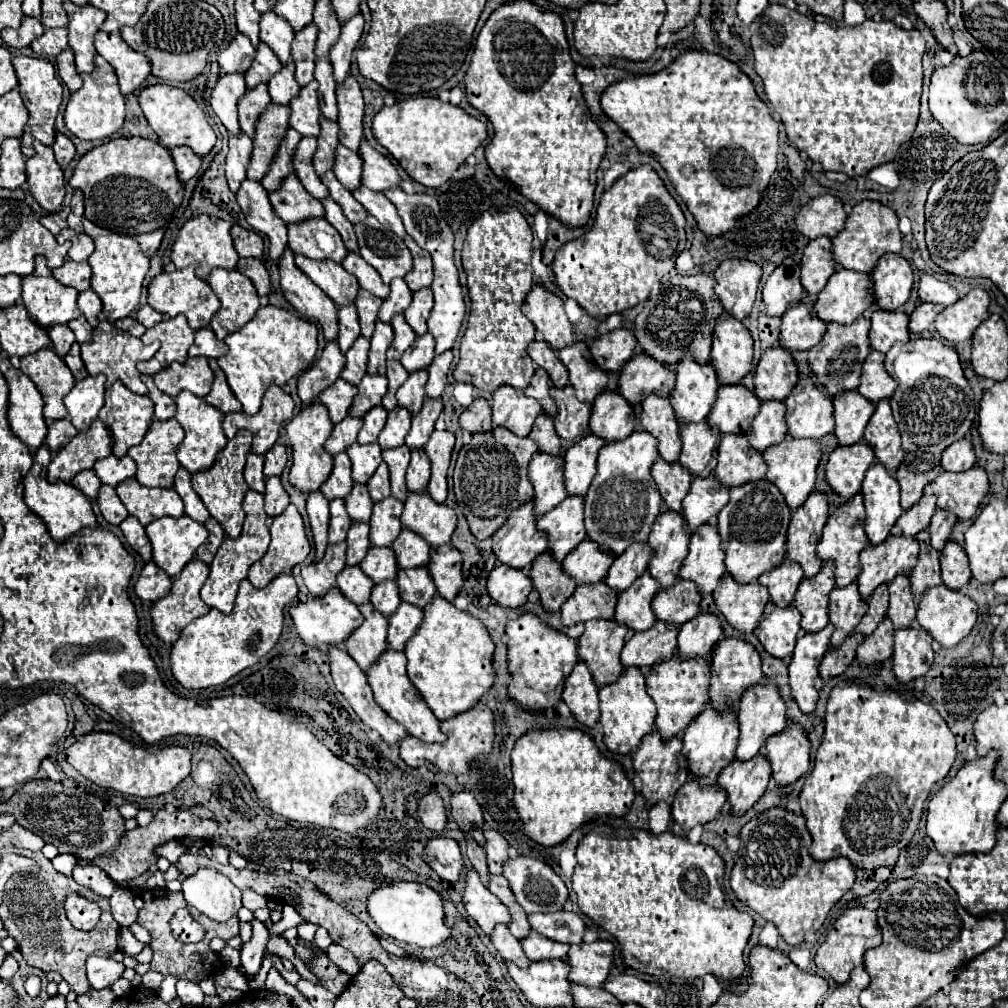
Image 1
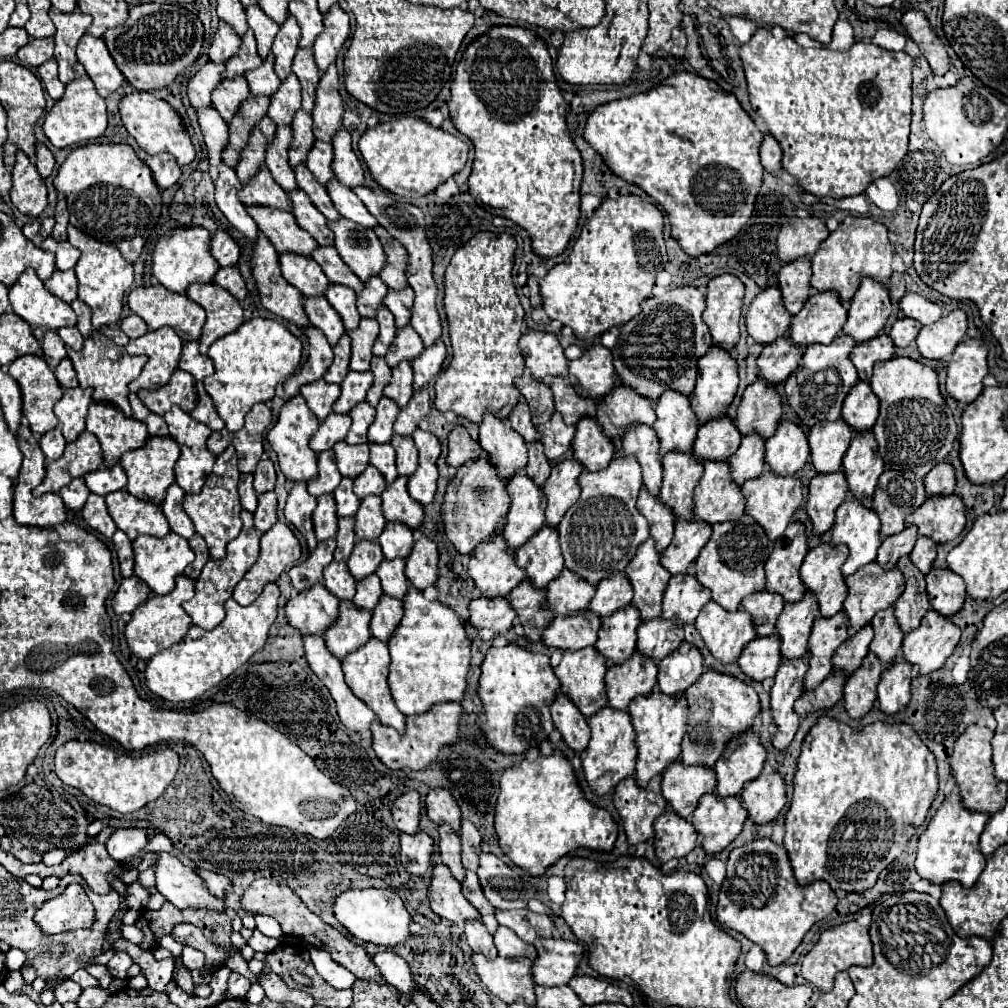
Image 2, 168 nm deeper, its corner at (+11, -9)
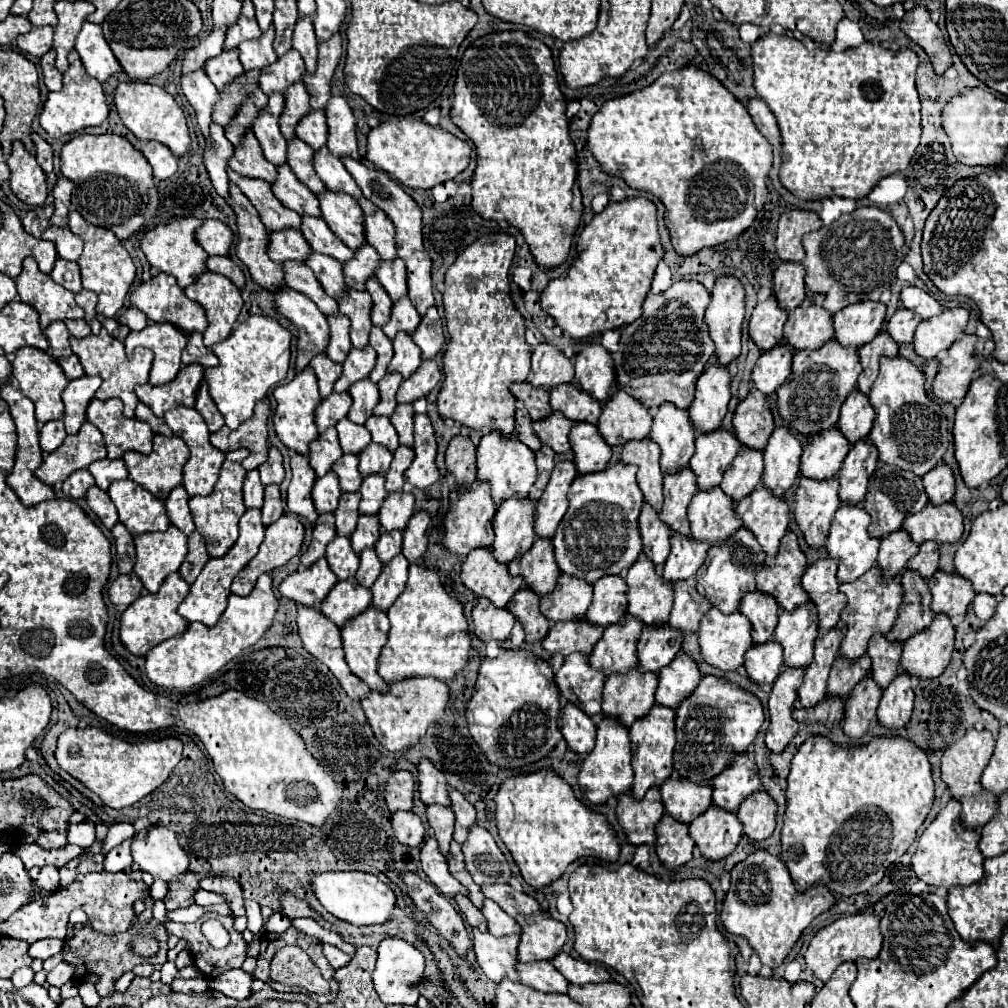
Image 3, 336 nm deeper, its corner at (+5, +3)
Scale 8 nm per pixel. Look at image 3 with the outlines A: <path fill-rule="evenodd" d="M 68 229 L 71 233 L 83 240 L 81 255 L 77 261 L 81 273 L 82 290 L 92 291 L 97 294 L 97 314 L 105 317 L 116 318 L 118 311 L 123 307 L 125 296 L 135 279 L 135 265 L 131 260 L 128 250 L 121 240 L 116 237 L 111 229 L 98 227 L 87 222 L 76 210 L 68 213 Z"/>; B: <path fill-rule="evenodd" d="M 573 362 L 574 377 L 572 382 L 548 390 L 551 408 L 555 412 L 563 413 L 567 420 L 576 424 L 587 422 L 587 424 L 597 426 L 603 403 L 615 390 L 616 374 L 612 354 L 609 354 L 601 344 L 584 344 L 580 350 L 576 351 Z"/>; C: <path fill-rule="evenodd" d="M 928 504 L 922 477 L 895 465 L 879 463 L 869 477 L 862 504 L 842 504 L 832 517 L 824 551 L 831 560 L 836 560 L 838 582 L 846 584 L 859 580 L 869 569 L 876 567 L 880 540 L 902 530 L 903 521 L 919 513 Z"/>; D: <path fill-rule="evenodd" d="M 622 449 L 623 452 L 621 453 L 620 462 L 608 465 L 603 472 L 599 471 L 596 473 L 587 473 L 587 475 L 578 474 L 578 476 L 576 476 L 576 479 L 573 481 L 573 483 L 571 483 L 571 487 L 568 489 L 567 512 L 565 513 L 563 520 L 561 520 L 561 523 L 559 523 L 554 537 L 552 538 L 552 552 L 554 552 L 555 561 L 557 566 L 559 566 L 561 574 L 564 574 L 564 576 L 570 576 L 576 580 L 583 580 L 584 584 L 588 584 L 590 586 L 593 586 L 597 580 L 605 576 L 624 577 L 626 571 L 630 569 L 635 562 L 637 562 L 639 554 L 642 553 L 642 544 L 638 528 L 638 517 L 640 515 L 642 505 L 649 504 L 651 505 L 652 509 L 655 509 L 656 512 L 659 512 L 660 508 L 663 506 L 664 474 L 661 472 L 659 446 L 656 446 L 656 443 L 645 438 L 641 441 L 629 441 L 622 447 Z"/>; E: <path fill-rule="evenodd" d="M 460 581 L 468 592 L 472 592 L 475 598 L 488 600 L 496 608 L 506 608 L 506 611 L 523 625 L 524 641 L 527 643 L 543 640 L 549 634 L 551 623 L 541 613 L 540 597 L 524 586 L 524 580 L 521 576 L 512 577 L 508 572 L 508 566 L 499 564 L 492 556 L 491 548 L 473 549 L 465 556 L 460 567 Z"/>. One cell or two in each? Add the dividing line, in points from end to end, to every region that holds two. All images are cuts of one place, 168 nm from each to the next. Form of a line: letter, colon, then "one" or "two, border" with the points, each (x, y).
A: one
B: two, border (571, 383), (588, 392), (602, 403)
C: two, border (861, 505), (870, 517), (867, 533), (879, 540)
D: two, border (620, 462), (635, 466), (635, 482), (642, 494), (644, 503)
E: two, border (523, 585), (511, 598), (506, 607)

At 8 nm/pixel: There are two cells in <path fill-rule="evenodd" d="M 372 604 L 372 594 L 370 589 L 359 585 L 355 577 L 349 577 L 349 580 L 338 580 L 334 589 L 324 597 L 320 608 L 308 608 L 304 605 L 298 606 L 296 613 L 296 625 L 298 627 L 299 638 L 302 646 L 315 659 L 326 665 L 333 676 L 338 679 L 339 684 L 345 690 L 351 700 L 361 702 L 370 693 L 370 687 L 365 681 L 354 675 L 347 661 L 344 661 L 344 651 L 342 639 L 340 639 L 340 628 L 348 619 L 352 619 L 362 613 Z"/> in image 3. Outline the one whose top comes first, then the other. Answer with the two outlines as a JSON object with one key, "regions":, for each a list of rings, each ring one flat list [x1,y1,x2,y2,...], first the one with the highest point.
{"regions":[[[349,577,349,580,337,581,334,589,324,597,320,611,341,628,348,619,356,617,371,604,371,590,359,585,355,577]],[[304,605,298,606,296,625,304,649,328,667,331,674,338,679,339,684,341,684,341,687,345,690,345,694,347,694,351,700,358,702,366,698,367,694,370,693,370,687,367,686,365,681,359,679,357,675,354,675,349,669,349,666,347,666,347,661,344,661,340,627,335,626,331,620,325,617,325,615,321,613,320,608,308,608]]]}

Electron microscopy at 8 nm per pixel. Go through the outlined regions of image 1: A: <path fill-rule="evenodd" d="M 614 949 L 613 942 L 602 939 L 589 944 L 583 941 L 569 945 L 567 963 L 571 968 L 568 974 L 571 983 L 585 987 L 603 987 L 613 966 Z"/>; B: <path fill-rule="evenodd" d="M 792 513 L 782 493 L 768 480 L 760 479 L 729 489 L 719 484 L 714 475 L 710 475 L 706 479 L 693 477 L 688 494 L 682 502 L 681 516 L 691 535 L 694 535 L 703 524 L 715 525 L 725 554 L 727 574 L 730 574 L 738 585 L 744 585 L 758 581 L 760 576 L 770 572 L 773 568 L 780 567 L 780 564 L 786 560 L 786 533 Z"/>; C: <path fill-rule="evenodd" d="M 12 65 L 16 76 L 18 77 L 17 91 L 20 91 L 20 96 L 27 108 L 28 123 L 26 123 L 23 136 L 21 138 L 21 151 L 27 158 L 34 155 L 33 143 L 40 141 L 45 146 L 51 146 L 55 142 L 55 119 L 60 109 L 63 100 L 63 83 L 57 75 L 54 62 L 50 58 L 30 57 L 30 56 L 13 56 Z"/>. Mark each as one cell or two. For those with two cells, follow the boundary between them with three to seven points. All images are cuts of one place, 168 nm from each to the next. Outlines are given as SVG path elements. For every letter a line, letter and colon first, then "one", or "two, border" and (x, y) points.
A: one
B: two, border (729, 489), (729, 498), (717, 514), (715, 523)
C: one

